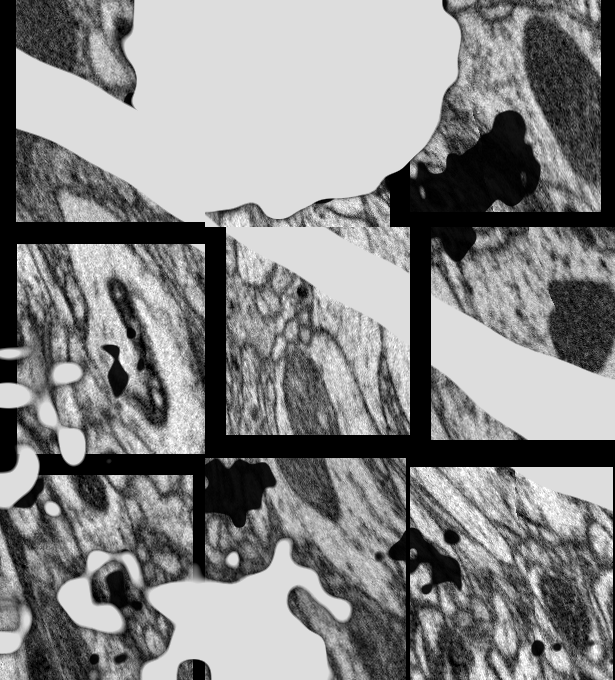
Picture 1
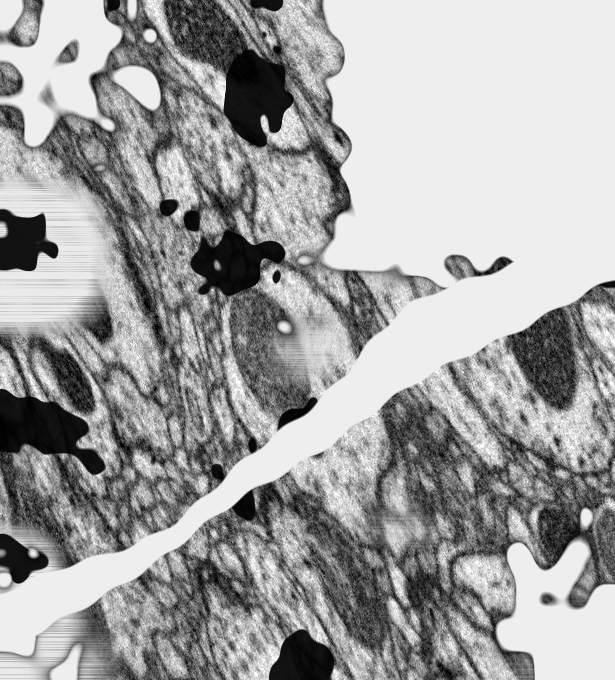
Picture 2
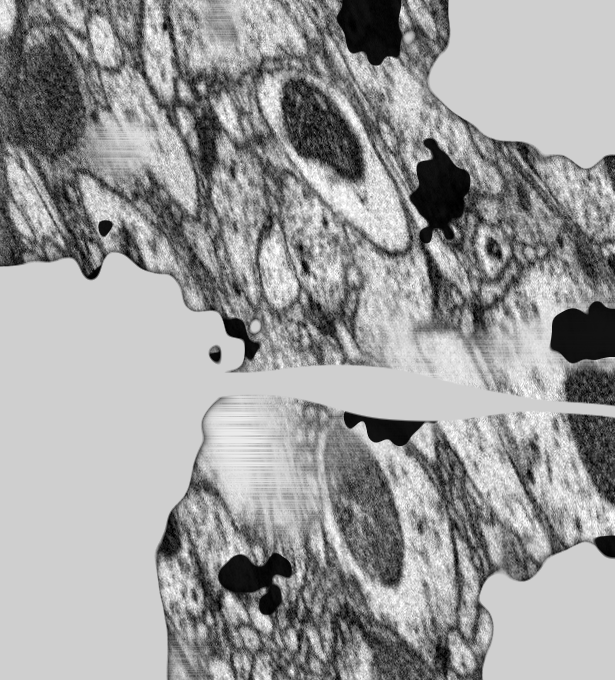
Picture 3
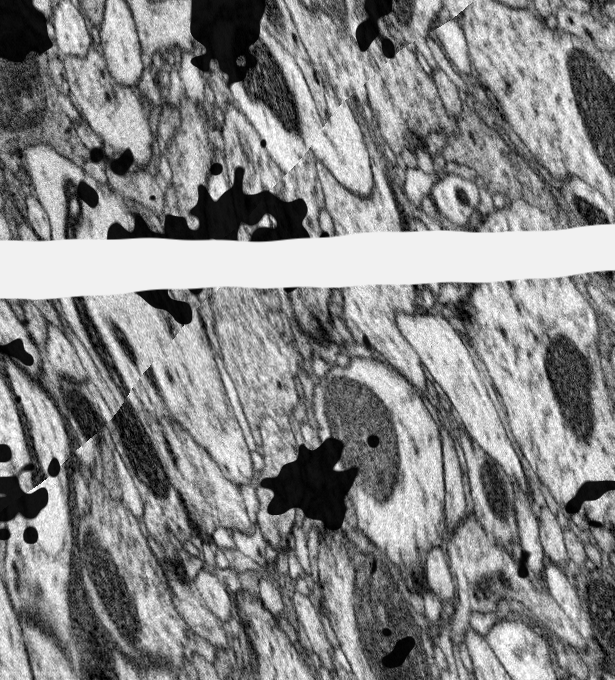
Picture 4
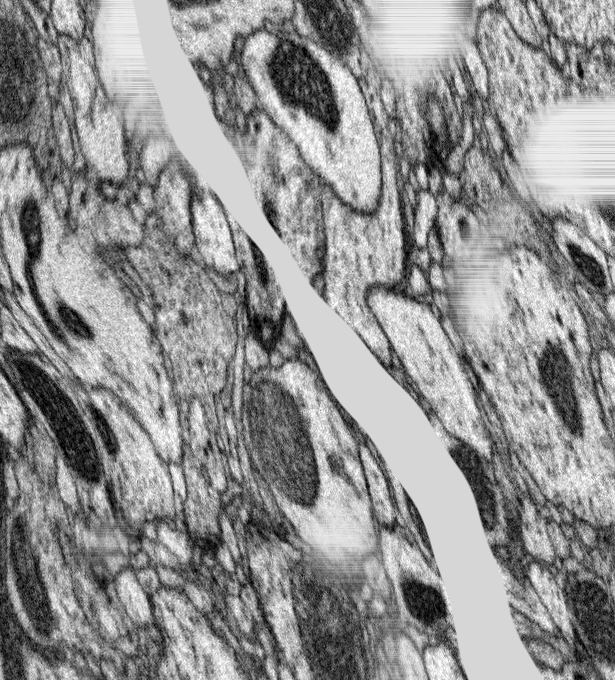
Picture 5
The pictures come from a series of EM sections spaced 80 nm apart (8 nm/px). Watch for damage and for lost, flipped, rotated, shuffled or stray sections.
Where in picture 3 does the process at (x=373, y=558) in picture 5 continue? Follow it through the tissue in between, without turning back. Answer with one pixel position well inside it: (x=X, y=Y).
(x=462, y=657)

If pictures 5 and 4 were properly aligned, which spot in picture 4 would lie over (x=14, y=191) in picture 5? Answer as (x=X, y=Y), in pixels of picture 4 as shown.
(x=51, y=171)

